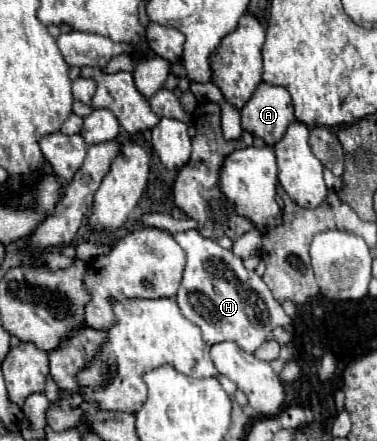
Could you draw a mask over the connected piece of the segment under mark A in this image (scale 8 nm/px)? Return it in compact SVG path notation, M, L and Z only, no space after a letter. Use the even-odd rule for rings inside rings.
M262 82L252 98L240 110L242 128L252 136L262 138L268 146L274 146L294 122L292 98L286 88Z

